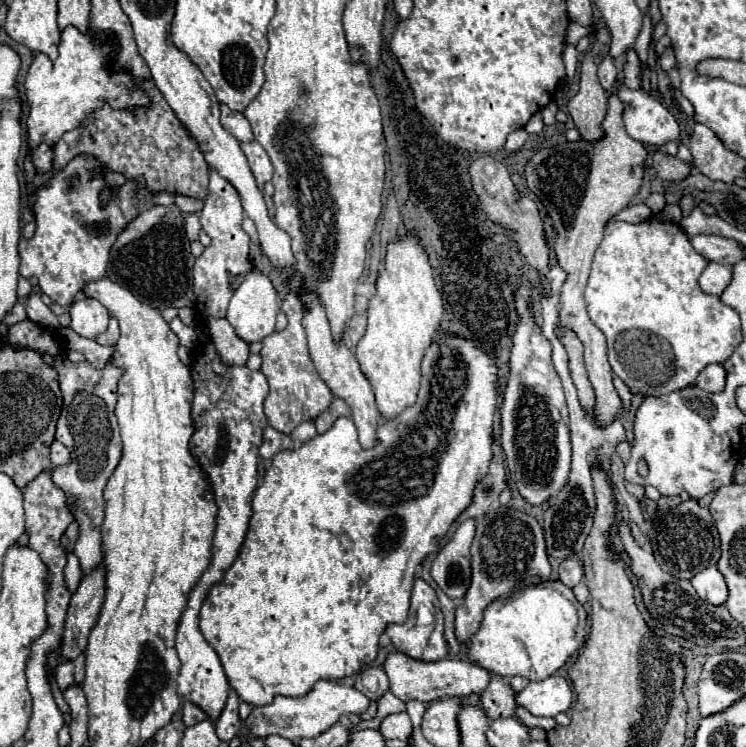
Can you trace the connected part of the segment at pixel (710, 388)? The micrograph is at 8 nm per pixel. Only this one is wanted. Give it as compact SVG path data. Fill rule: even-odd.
M722 364L706 366L696 378L696 386L706 392L722 392L724 384L726 384L726 370Z

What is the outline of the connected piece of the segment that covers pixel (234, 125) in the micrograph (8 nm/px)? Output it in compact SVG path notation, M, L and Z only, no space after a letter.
M222 104L220 122L226 128L226 132L232 134L238 142L252 142L254 140L254 134L252 134L252 128L250 128L250 122L246 120L246 116L226 108L226 104Z

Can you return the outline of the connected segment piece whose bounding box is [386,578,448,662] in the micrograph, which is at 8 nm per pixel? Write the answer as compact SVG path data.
M416 578L414 582L414 590L412 590L412 606L408 612L408 620L404 624L392 624L388 626L386 634L390 636L392 644L396 646L398 652L420 660L420 662L436 662L436 660L444 660L448 656L448 642L444 638L444 616L440 610L440 602L438 596L434 592L434 588L424 582L422 578Z

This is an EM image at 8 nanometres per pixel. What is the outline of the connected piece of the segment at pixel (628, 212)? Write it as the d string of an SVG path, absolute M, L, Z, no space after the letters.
M632 204L626 206L622 212L618 212L612 220L624 220L628 224L640 224L652 216L652 210L646 204Z

